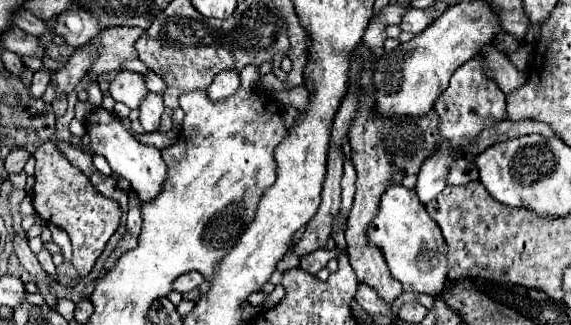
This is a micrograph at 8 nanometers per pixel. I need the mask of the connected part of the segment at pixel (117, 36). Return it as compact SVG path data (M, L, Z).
M114 26L114 28L104 28L94 40L88 42L98 52L98 58L94 60L88 78L96 80L100 74L110 72L110 70L120 70L120 66L126 60L134 60L136 48L134 42L142 36L142 28L128 28L128 26Z

